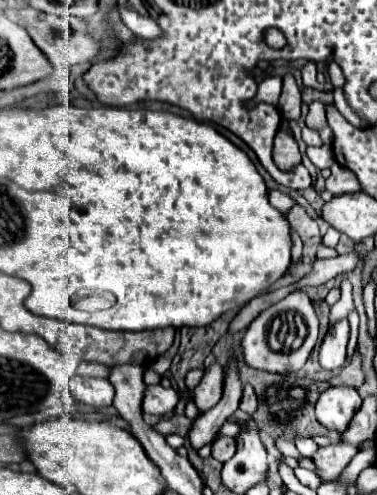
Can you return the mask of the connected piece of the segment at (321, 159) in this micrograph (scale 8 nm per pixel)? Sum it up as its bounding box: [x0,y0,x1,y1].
[306,146,334,170]

